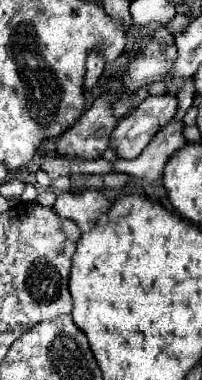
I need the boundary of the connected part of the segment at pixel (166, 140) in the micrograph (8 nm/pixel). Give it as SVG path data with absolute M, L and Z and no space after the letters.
M172 119L168 125L164 125L148 143L148 147L140 153L140 157L126 161L126 159L116 159L112 161L114 169L118 173L126 173L126 175L134 175L134 177L144 177L148 181L156 181L158 177L162 177L164 165L168 161L168 157L184 147L186 139L184 139L184 123Z

